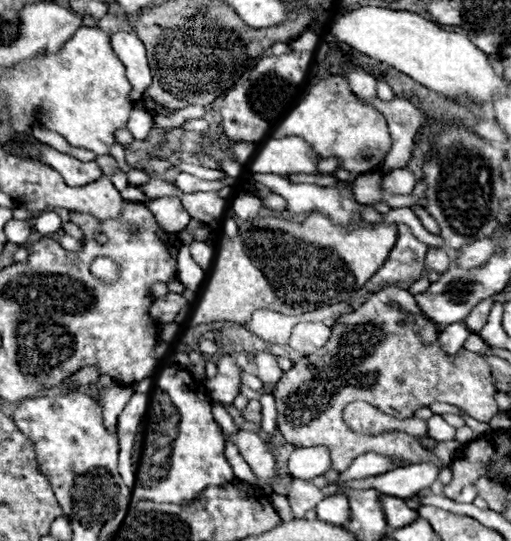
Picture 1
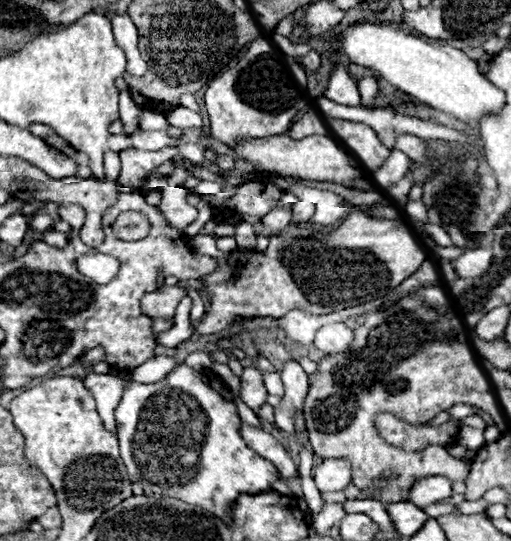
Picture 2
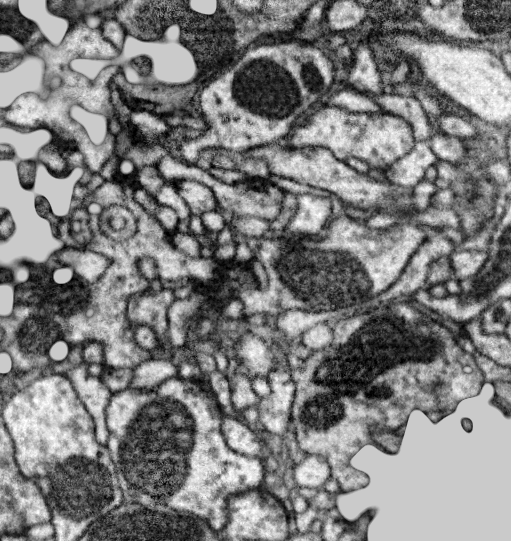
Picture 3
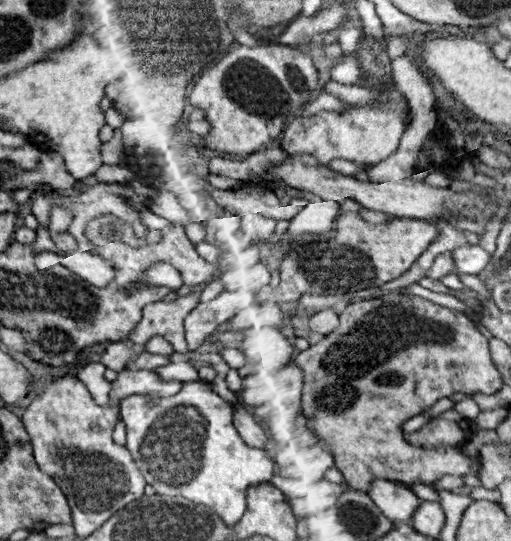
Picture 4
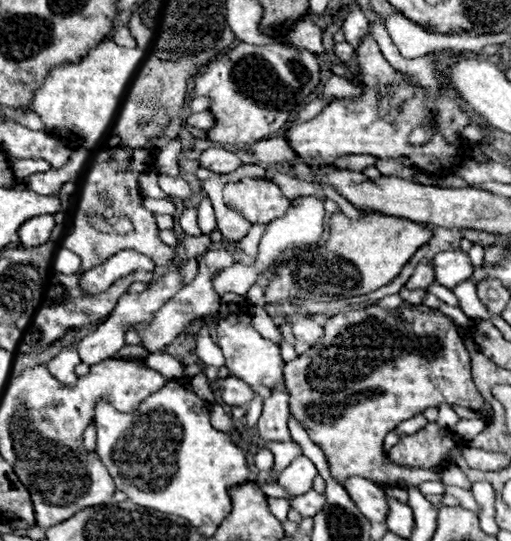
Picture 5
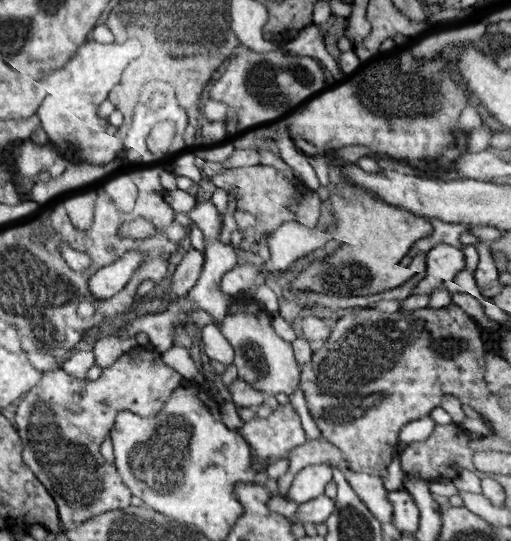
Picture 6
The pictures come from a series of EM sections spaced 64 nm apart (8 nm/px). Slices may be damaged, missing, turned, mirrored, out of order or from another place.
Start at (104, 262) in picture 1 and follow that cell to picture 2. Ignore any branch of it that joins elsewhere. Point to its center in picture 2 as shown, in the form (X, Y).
(104, 268)

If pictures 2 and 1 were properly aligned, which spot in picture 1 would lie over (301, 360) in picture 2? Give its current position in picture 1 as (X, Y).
(275, 356)

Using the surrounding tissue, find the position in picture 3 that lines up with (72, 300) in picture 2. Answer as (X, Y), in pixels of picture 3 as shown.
(64, 297)

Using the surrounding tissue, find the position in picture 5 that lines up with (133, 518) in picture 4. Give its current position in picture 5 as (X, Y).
(102, 522)

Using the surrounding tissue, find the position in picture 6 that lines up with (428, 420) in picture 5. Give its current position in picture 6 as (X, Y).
(438, 422)

